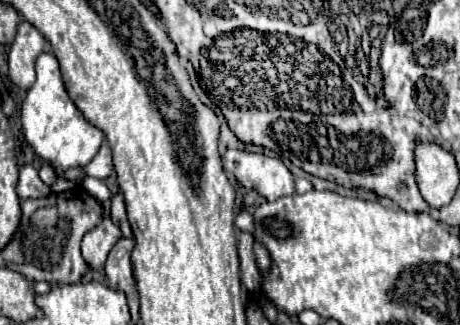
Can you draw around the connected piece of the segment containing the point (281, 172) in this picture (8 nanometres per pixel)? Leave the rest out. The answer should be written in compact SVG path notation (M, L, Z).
M227 150L223 168L245 188L257 190L267 200L277 200L295 192L293 174L279 157L253 154L247 150Z

